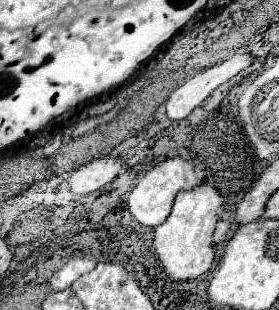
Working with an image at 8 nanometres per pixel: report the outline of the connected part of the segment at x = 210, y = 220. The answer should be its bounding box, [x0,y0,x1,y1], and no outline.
[154,185,222,281]

